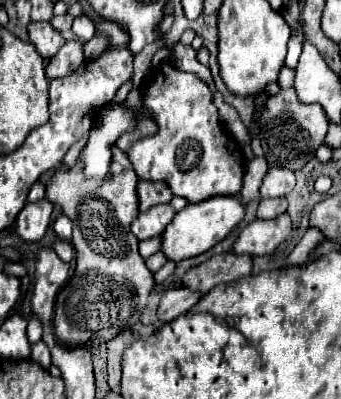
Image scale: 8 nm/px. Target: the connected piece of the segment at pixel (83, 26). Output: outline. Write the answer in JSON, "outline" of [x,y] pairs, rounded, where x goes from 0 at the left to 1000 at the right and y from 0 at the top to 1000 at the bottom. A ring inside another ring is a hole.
{"outline":[[[226,40],[214,50],[214,80],[226,85],[226,95],[238,100],[267,100],[279,90],[279,70],[261,40]]]}

